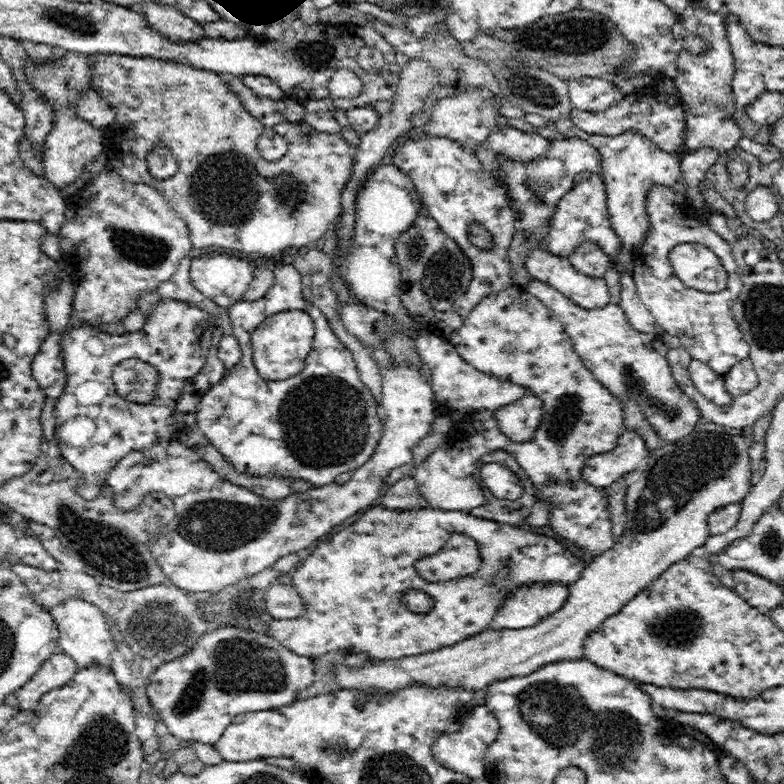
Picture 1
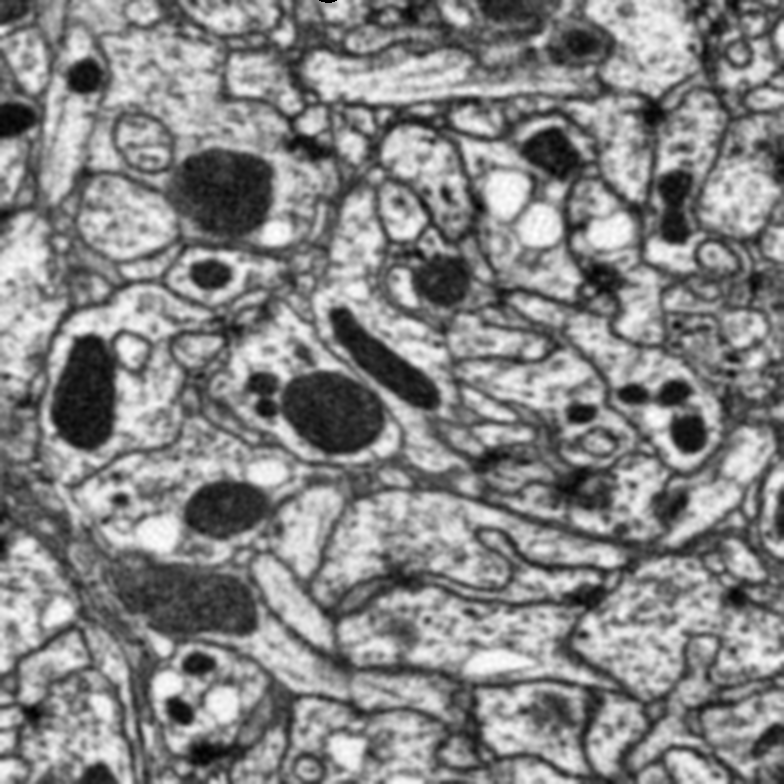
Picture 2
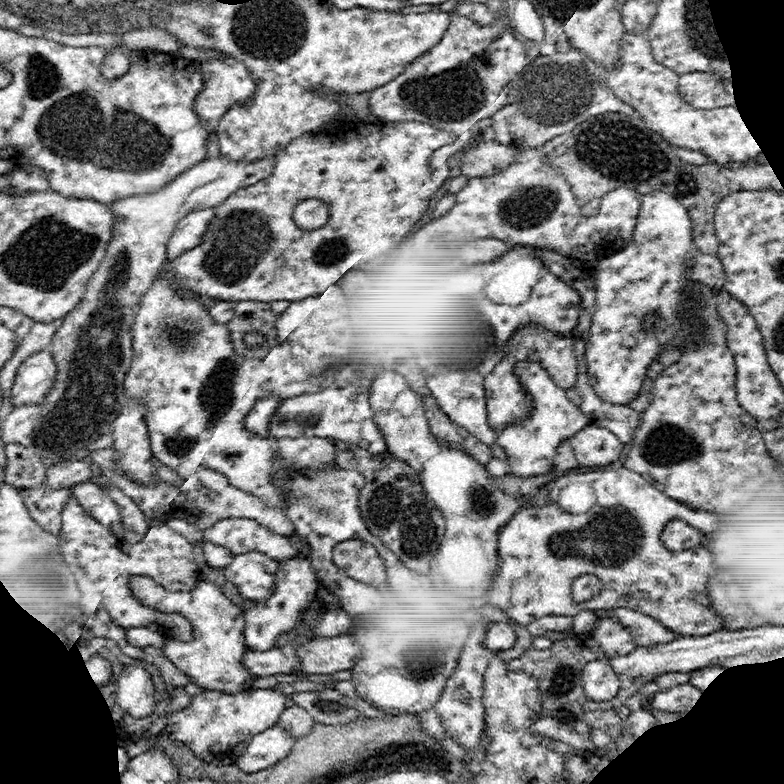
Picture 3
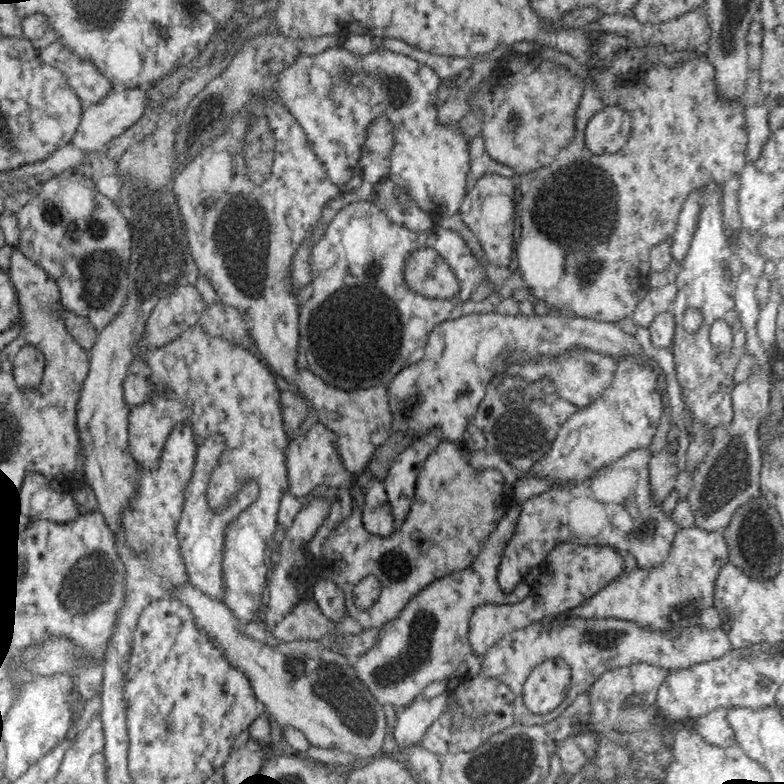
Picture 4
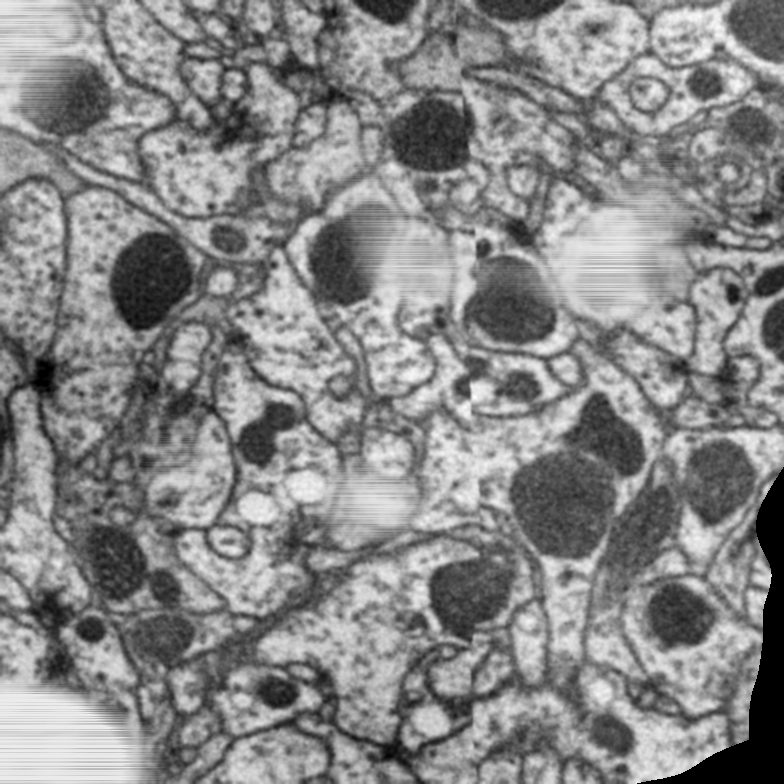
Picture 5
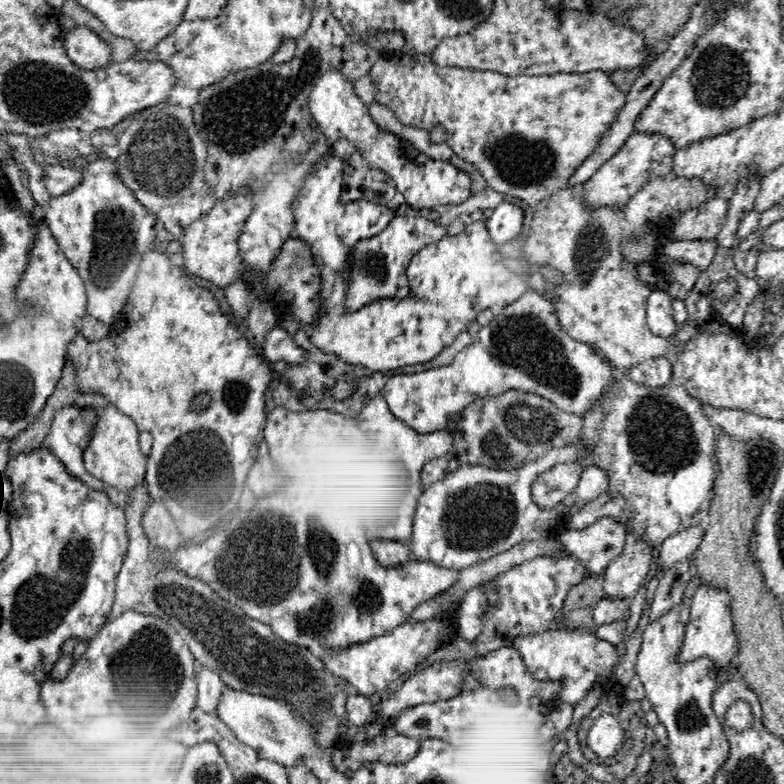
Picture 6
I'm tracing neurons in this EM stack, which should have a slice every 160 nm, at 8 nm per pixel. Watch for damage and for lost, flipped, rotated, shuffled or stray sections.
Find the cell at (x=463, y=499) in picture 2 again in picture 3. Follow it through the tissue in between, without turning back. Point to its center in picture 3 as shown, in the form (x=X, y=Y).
(x=374, y=178)

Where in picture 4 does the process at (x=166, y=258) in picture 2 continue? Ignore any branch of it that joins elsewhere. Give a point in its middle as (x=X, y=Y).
(x=480, y=163)

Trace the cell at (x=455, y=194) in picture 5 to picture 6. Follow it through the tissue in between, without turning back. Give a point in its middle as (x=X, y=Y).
(x=480, y=512)

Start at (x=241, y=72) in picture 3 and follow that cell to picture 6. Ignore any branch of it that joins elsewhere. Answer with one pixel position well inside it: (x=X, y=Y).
(x=72, y=429)

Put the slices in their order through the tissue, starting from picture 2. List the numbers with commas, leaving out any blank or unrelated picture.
2, 4, 1, 3, 6, 5

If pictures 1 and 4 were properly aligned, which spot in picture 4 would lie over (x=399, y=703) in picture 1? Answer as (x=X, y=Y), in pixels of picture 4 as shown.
(x=83, y=429)

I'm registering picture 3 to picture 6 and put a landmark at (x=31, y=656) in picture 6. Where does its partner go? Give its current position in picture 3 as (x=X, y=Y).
(x=25, y=140)

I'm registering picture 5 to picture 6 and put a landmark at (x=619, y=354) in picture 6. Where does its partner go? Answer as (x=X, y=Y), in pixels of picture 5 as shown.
(x=354, y=167)

